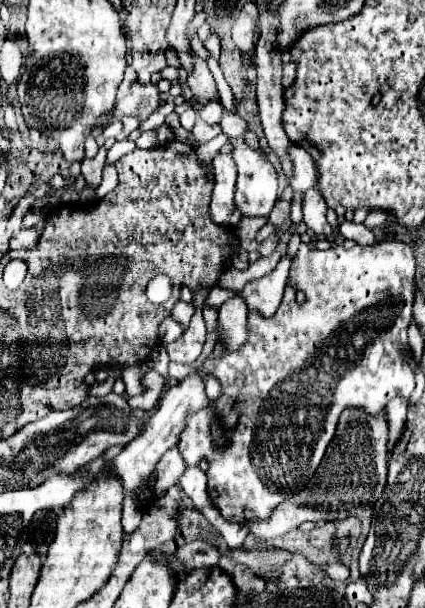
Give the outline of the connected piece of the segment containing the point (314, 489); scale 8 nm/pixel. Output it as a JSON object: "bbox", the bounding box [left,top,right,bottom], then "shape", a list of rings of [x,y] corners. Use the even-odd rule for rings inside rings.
{"bbox":[248,407,388,539],"shape":[[[348,407],[340,415],[334,439],[330,441],[328,451],[320,467],[316,469],[316,475],[310,479],[304,491],[280,503],[280,507],[276,507],[276,511],[272,513],[272,519],[266,519],[264,523],[252,523],[252,527],[248,527],[250,533],[260,539],[276,539],[296,529],[304,521],[338,521],[346,517],[356,517],[368,507],[372,509],[386,487],[386,443],[388,421],[384,417],[384,411],[380,411],[378,415],[368,415],[366,411]],[[340,471],[354,471],[354,479]]]}

